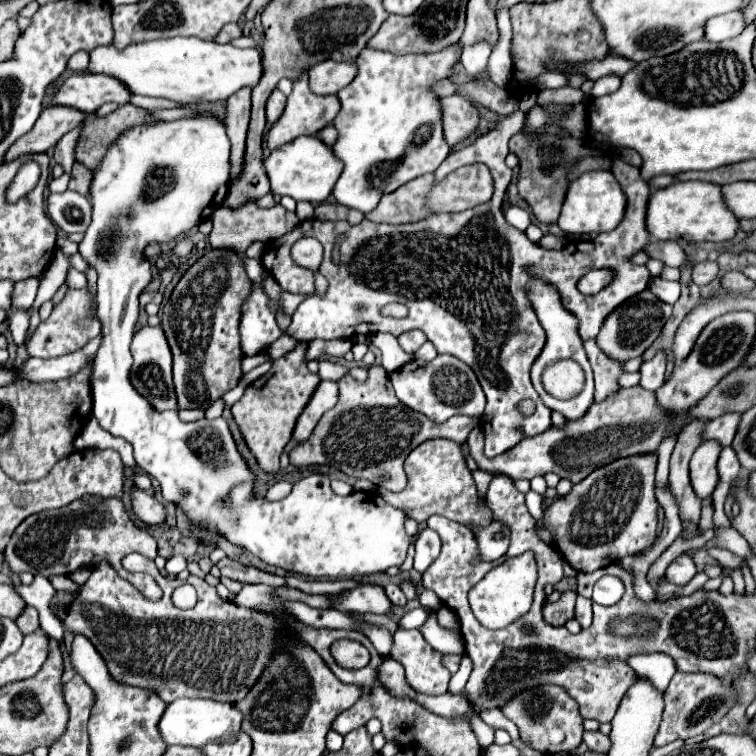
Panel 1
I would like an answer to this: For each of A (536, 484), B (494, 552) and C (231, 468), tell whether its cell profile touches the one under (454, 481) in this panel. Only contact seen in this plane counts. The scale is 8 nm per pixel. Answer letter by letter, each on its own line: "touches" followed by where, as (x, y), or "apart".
A: apart
B: touches (484, 526)
C: touches (392, 505)

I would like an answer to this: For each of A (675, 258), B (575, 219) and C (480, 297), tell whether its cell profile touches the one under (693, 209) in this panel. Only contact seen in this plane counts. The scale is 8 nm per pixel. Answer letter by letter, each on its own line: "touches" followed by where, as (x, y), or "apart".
A: touches (665, 240)
B: apart
C: touches (646, 216)

